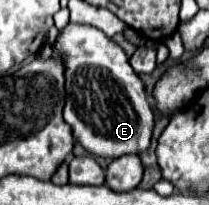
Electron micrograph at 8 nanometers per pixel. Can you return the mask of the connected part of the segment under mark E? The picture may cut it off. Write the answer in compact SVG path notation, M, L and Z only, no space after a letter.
M68 23L52 45L64 63L66 105L64 119L72 127L74 139L92 155L122 157L148 149L154 127L154 113L146 101L144 85L118 47L100 29L90 25Z

